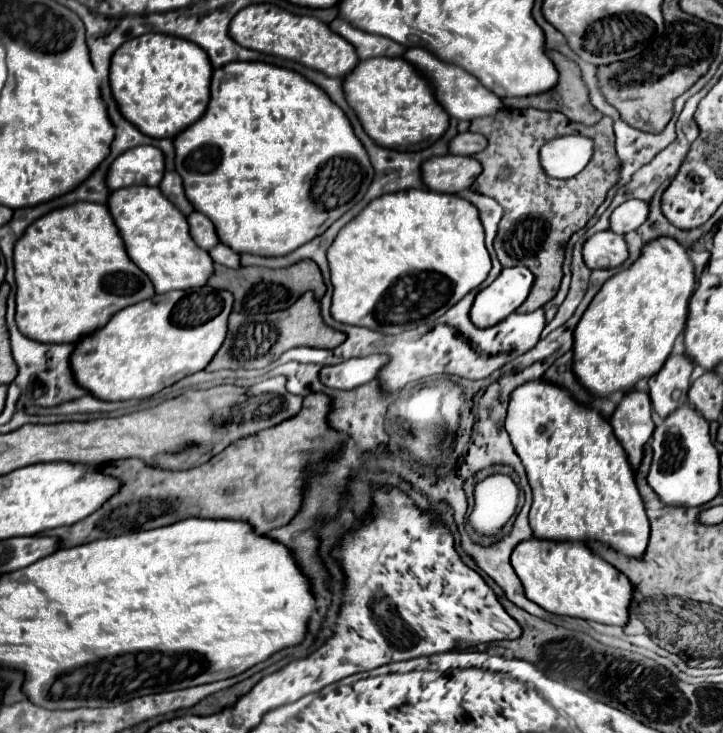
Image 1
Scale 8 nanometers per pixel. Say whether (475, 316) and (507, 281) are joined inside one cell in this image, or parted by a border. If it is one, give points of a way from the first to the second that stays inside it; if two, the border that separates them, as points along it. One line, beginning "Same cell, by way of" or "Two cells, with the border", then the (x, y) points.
Same cell, by way of (498, 300)

